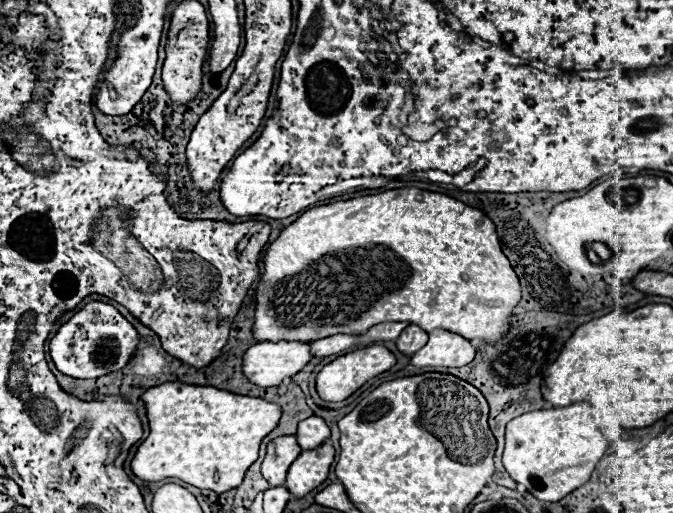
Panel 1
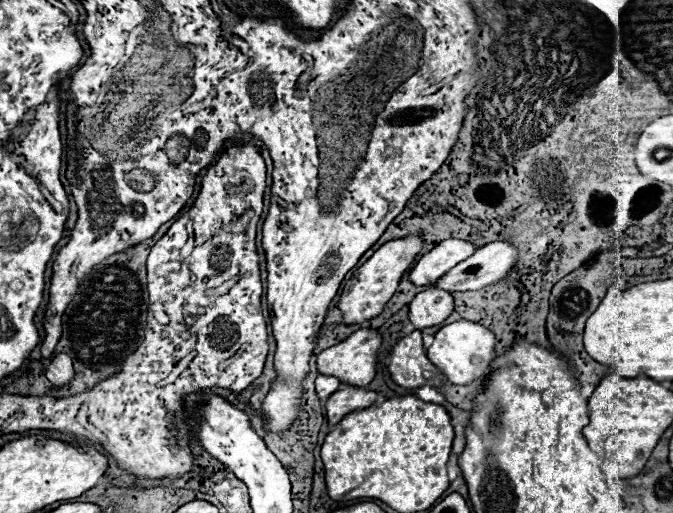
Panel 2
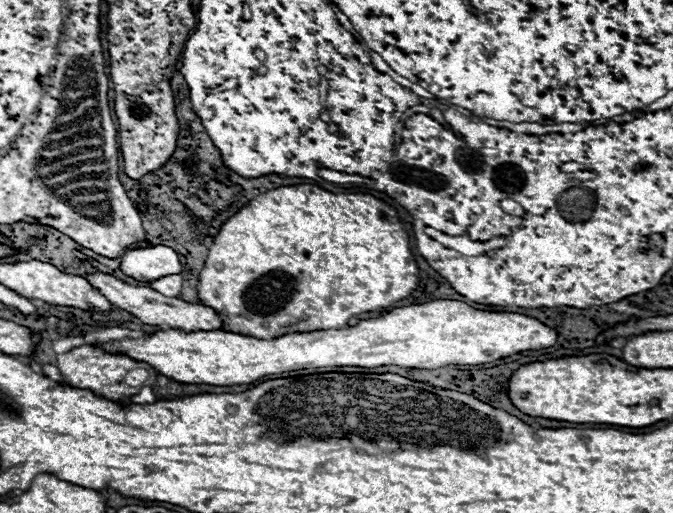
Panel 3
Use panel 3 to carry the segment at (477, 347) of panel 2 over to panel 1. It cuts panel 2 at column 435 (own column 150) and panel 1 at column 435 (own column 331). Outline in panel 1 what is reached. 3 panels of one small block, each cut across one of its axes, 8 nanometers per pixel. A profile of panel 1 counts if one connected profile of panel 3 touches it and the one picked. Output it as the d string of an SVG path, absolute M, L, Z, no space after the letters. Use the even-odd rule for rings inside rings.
M432 330L426 346L422 346L414 356L412 364L416 368L424 366L444 366L444 368L460 368L472 362L474 348L470 340L448 332L448 330Z

